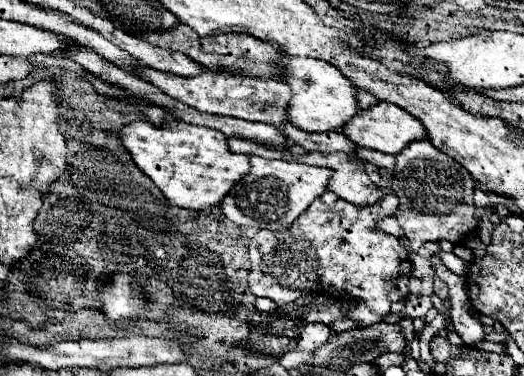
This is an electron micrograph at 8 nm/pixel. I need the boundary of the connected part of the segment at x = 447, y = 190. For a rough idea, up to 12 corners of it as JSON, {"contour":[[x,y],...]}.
{"contour":[[429,141],[397,155],[395,217],[411,241],[461,243],[473,177]]}

